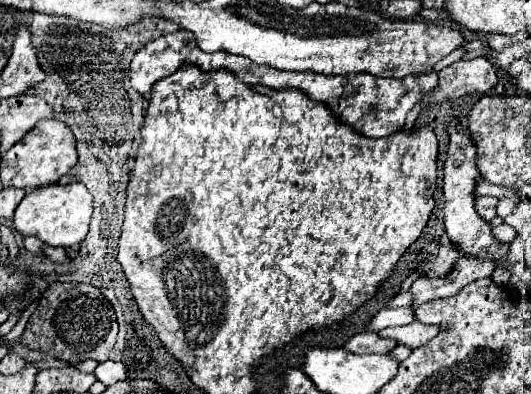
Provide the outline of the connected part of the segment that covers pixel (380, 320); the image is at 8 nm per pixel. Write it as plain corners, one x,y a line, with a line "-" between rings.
384,308
380,310
374,318
372,324
368,326
370,332
378,332
388,326
404,326
404,324
414,322
414,310
412,308

